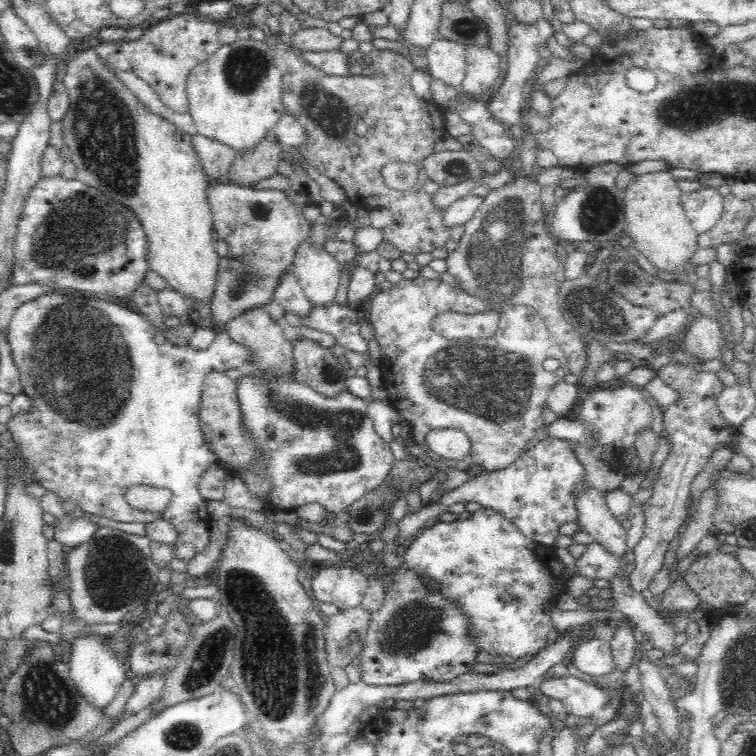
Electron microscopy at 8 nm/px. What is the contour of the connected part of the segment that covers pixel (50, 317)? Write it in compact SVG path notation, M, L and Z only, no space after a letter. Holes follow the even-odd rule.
M48 292L27 304L22 304L14 312L10 320L8 334L12 353L14 353L14 361L20 370L22 392L30 400L30 410L28 412L12 415L5 424L6 430L4 430L2 437L7 437L11 442L14 442L10 457L18 459L29 475L48 490L55 492L62 499L62 502L67 500L74 502L74 504L77 504L78 509L83 512L103 516L108 520L116 520L116 522L144 522L146 525L156 520L168 522L169 525L172 525L172 529L176 530L176 538L170 544L173 558L178 558L178 560L182 560L186 564L190 560L194 560L210 542L210 521L208 510L206 509L208 500L200 494L199 478L207 466L214 462L208 445L203 442L198 415L196 415L196 408L198 408L198 402L200 402L201 398L201 386L203 385L203 380L213 371L225 372L230 369L239 369L244 375L248 375L245 348L236 345L229 338L229 335L220 328L217 329L214 341L206 350L193 350L191 346L183 350L183 348L168 343L164 336L157 332L154 326L151 326L144 317L132 310L128 310L128 308L124 308L124 306L95 299L86 300L79 296L60 292ZM112 400L116 400L120 404L120 408L114 408L114 412L112 412ZM134 485L168 489L170 491L170 500L164 506L164 510L150 512L149 510L132 508L125 499L125 492Z

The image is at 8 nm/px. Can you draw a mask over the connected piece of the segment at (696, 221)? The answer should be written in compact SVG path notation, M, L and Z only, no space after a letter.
M701 188L699 191L683 194L683 207L691 220L696 234L710 230L722 214L723 196L717 189Z

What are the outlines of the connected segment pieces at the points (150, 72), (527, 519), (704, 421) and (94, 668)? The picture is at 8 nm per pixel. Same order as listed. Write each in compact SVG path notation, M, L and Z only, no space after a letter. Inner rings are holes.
M196 13L170 14L165 19L154 22L154 26L136 42L94 41L96 54L112 66L137 74L151 88L155 88L159 98L174 110L189 110L185 94L186 78L196 65L208 60L222 46L218 39L216 21L200 17Z
M544 438L522 453L516 462L494 472L482 472L470 477L460 488L447 492L441 505L430 503L417 512L406 514L397 523L399 532L394 539L396 555L403 559L413 537L420 533L424 523L428 519L437 518L437 515L445 512L444 508L447 510L447 507L458 502L478 502L480 506L492 509L512 522L528 540L554 546L556 538L560 536L562 524L577 522L579 498L592 488L594 487L590 487L586 468L580 462L573 444L560 438ZM399 539L401 544L397 543Z
M686 326L680 327L677 331L674 331L672 335L668 336L666 340L660 343L660 354L666 354L667 352L670 356L672 356L672 354L686 354L686 356L690 356L692 360L696 360L699 364L680 364L672 360L672 363L666 362L664 366L656 370L656 378L664 382L664 385L668 386L668 388L672 389L673 392L676 393L676 398L673 399L672 404L668 404L668 406L663 408L663 425L667 439L669 440L670 452L661 466L658 477L655 479L652 495L642 504L643 516L645 517L644 531L642 537L633 548L635 551L636 567L631 573L632 585L634 585L634 589L642 592L646 592L652 576L662 568L664 560L666 560L666 552L668 552L672 540L678 536L678 532L680 532L680 528L682 528L682 524L684 524L684 519L687 514L686 508L688 508L687 503L689 501L690 486L692 486L692 480L694 480L701 471L700 468L702 468L702 464L705 464L711 454L720 450L722 446L736 445L740 436L739 428L732 424L732 422L728 422L724 418L722 410L719 409L719 398L717 396L726 386L720 382L716 372L702 368L702 365L708 362L708 360L704 359L704 356L696 355L695 352L692 352L692 348L688 347ZM716 426L721 427L719 433L716 433L716 430L714 430Z
M80 634L70 643L68 665L70 676L85 704L100 712L103 708L110 706L126 678L127 667L120 661L116 661L116 657L112 656L110 649L104 643L100 643L100 638L94 635Z

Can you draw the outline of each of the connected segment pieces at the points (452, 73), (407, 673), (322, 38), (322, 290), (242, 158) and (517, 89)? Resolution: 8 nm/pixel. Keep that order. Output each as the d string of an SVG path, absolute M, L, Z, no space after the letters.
M437 37L427 48L427 59L432 76L444 84L460 88L467 68L466 45L446 38Z
M405 562L388 574L388 580L384 604L372 613L362 652L355 663L361 672L361 680L376 686L398 686L416 681L450 682L471 673L474 664L478 664L478 654L486 650L475 619L464 610L463 603L447 594L440 583L432 583L432 579L420 575Z
M301 27L296 34L287 38L293 46L299 47L304 53L328 52L340 50L342 36L335 36L327 27Z
M304 245L291 273L314 308L323 309L335 303L343 271L326 249Z
M271 129L254 146L238 150L225 179L251 186L275 175L282 152L282 144Z
M510 15L506 22L506 38L507 38L507 58L504 65L505 76L503 83L500 85L496 96L486 104L487 109L505 125L510 126L518 122L518 108L521 104L522 88L526 84L528 74L532 72L536 58L539 56L539 50L544 46L546 40L554 33L554 29L546 19L542 16L536 18L534 22L522 22Z

